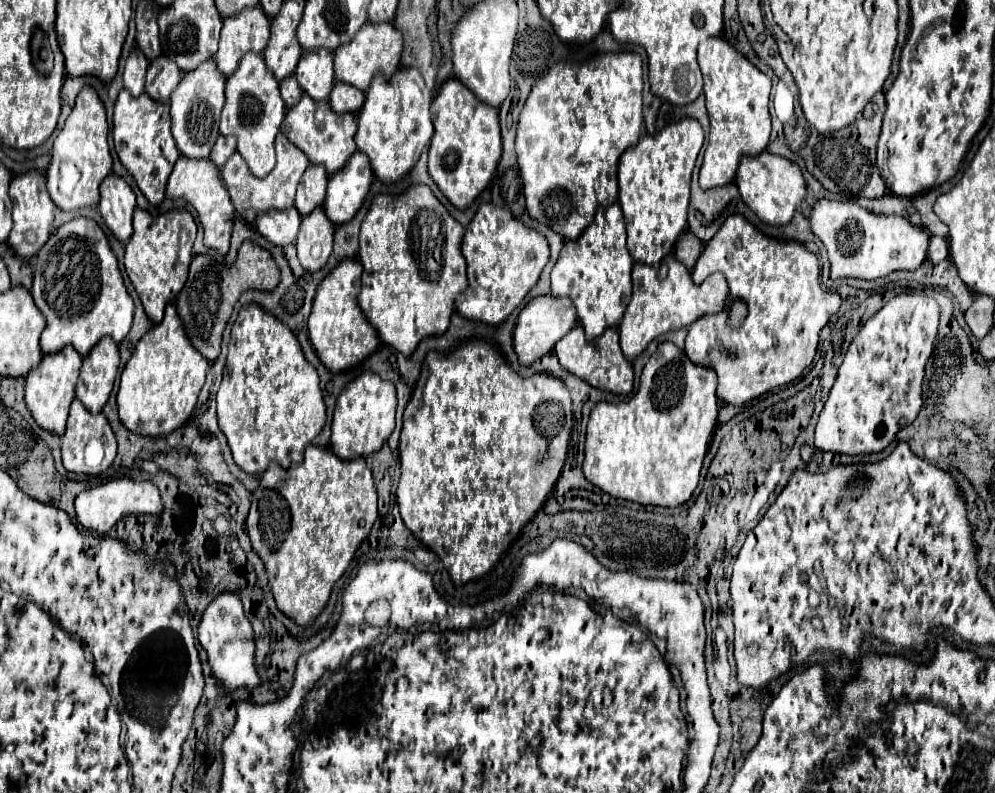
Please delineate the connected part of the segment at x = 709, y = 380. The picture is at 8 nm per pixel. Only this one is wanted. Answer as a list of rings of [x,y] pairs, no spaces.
[[[661,342],[643,368],[637,394],[621,404],[599,402],[589,416],[585,440],[585,478],[613,498],[637,504],[675,508],[687,502],[697,488],[703,458],[707,454],[713,430],[717,426],[719,400],[715,394],[717,376],[713,368],[693,364],[673,342]]]

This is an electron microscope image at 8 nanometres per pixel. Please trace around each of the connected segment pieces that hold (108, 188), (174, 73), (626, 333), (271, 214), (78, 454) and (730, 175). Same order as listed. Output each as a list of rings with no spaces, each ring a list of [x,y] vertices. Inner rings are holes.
[[[109,174],[101,182],[101,202],[99,210],[107,224],[107,228],[113,232],[113,236],[121,242],[127,242],[131,238],[133,226],[133,210],[135,210],[135,194],[131,186],[117,174]]]
[[[159,56],[157,60],[153,60],[149,64],[145,92],[153,100],[167,104],[171,92],[179,84],[179,80],[181,80],[181,70],[177,68],[177,64],[173,64],[173,60],[169,60],[169,56]]]
[[[671,254],[663,256],[655,264],[643,264],[633,260],[631,277],[633,298],[619,326],[621,350],[627,360],[637,358],[647,348],[647,344],[659,334],[687,328],[691,322],[695,322],[703,314],[721,312],[729,298],[729,290],[727,290],[727,282],[723,274],[711,274],[701,286],[697,286],[693,284],[689,270]]]
[[[295,208],[261,212],[253,222],[255,230],[275,246],[289,246],[295,242],[301,224],[301,214]]]
[[[75,398],[69,412],[67,430],[61,440],[61,452],[63,452],[63,466],[67,472],[77,472],[77,474],[105,472],[113,464],[115,454],[117,454],[117,442],[115,442],[115,436],[107,418],[101,412],[93,416]],[[93,438],[99,438],[105,446],[105,458],[97,468],[89,468],[85,464],[85,448],[87,448],[87,442]]]
[[[721,36],[699,42],[697,62],[701,66],[705,80],[703,92],[707,98],[707,110],[711,120],[709,144],[705,148],[699,172],[699,186],[703,190],[709,190],[715,186],[729,184],[735,178],[735,170],[741,156],[757,156],[765,150],[771,134],[771,118],[769,118],[771,80]]]

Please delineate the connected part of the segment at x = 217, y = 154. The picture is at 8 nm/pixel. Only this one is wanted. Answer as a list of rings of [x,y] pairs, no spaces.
[[[219,136],[209,158],[217,168],[223,168],[227,158],[235,152],[235,148],[237,148],[237,140],[233,140],[233,136]]]

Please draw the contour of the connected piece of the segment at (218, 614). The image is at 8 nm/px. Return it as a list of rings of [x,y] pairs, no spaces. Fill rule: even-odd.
[[[221,594],[207,606],[207,610],[199,622],[197,640],[207,650],[211,670],[219,682],[223,680],[225,692],[227,692],[227,686],[231,686],[231,688],[251,686],[253,688],[259,684],[259,676],[253,666],[253,652],[255,652],[253,630],[251,630],[249,620],[243,614],[243,606],[237,596]]]

